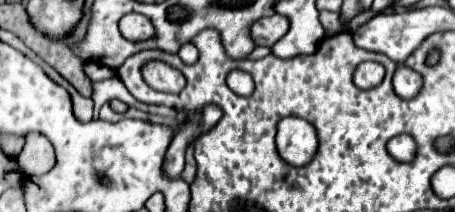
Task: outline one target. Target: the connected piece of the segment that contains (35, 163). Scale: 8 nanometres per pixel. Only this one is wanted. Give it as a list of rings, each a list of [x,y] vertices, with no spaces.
[[[26,134],[26,144],[18,156],[20,168],[28,174],[44,174],[54,166],[54,146],[42,134]]]

